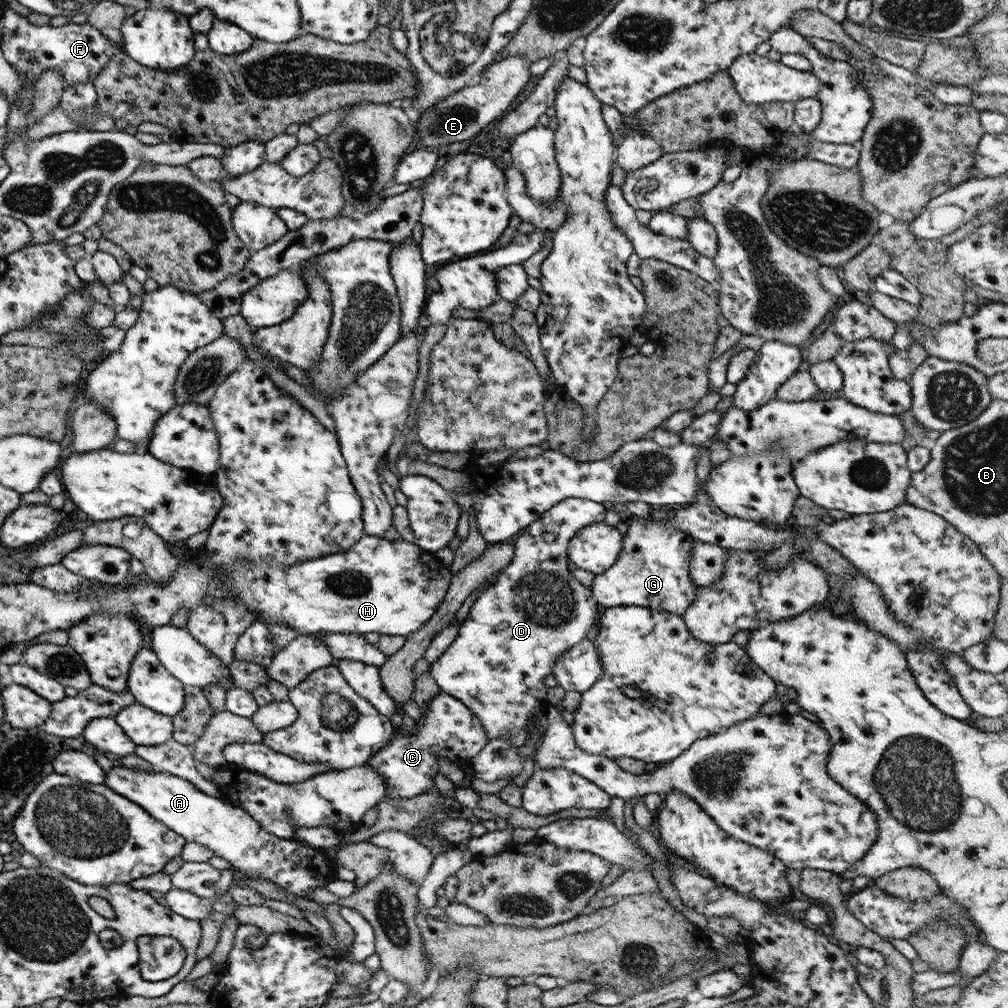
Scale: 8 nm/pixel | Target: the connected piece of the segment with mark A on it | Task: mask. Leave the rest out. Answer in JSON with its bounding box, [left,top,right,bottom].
[103,763,337,898]

